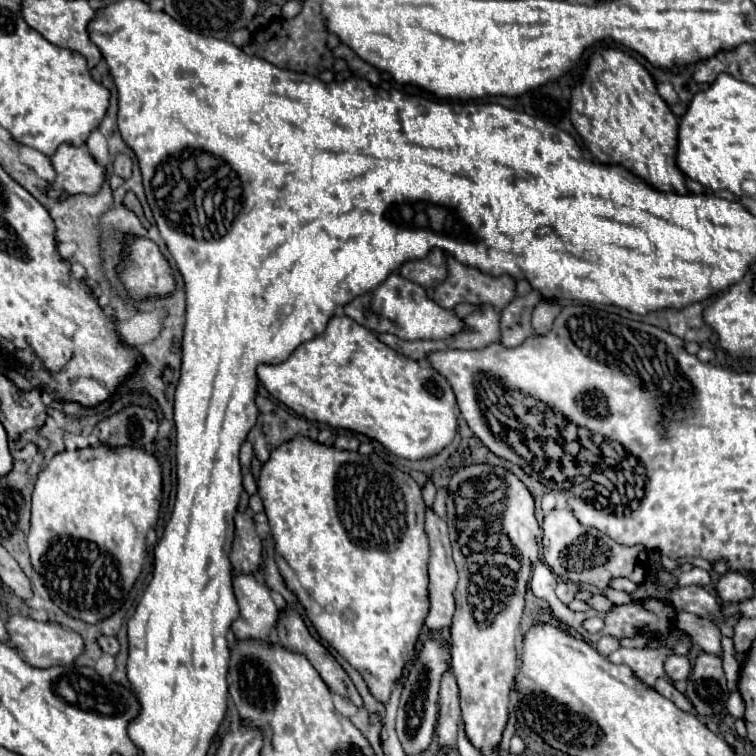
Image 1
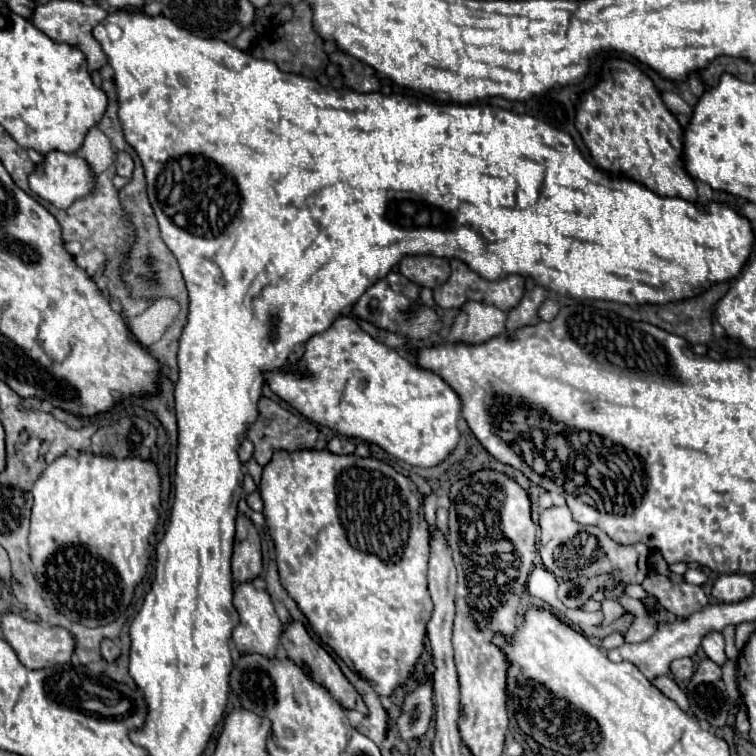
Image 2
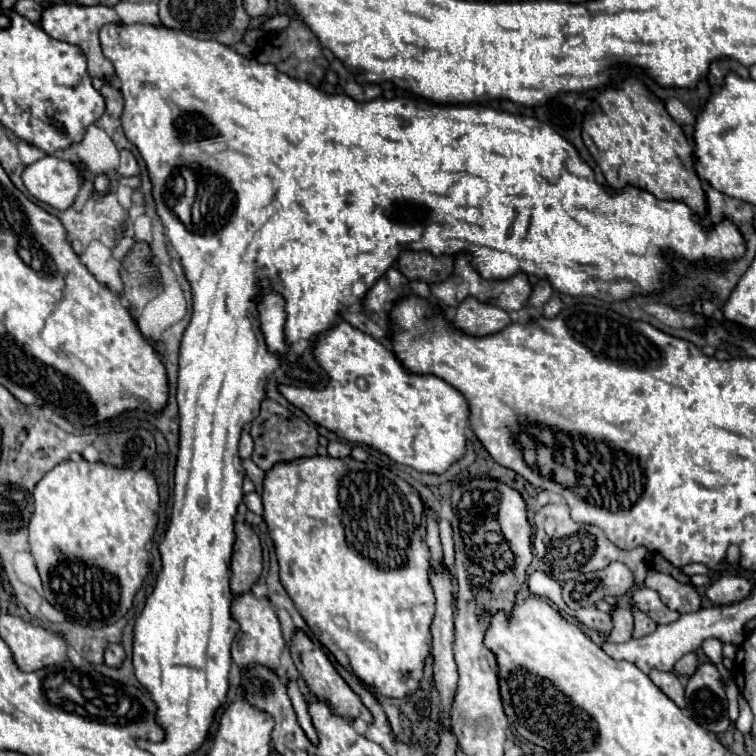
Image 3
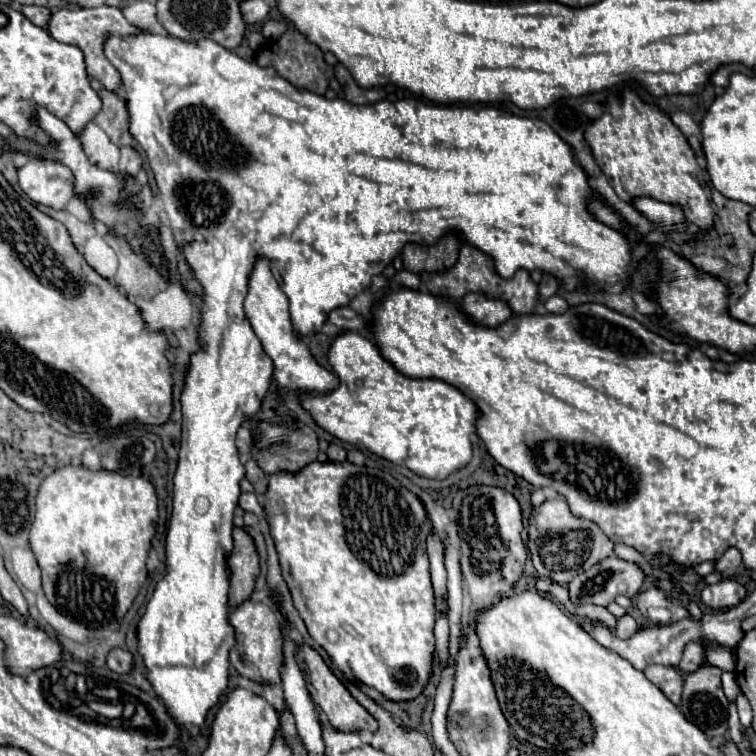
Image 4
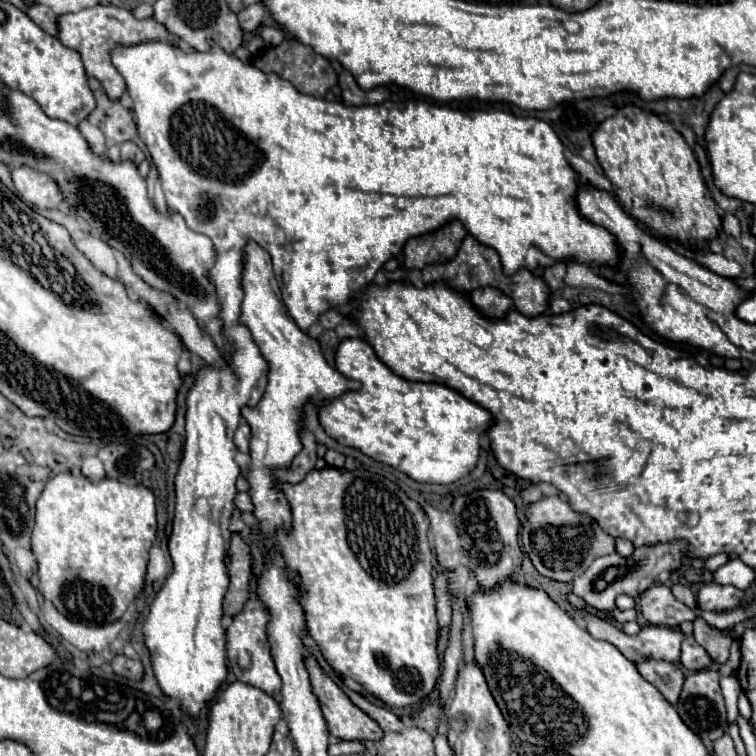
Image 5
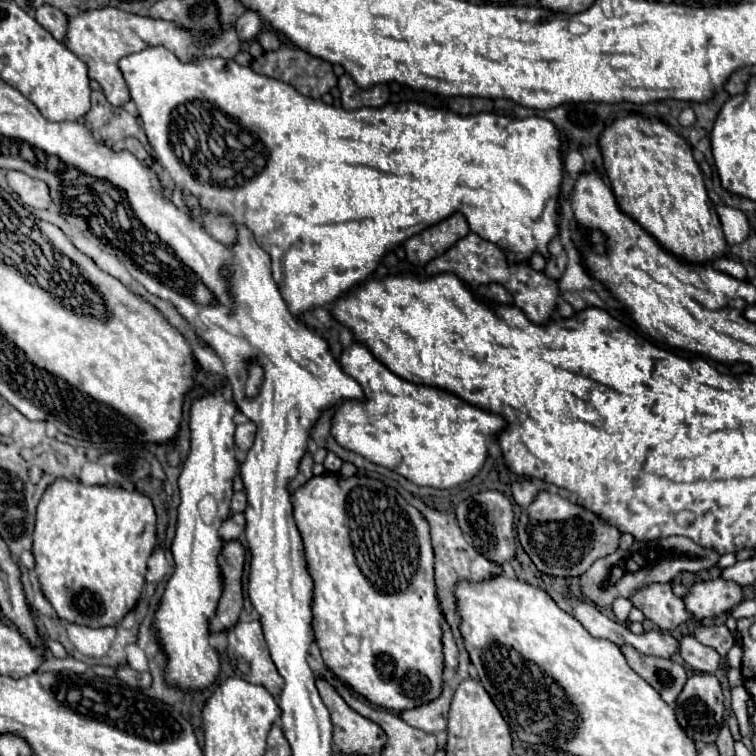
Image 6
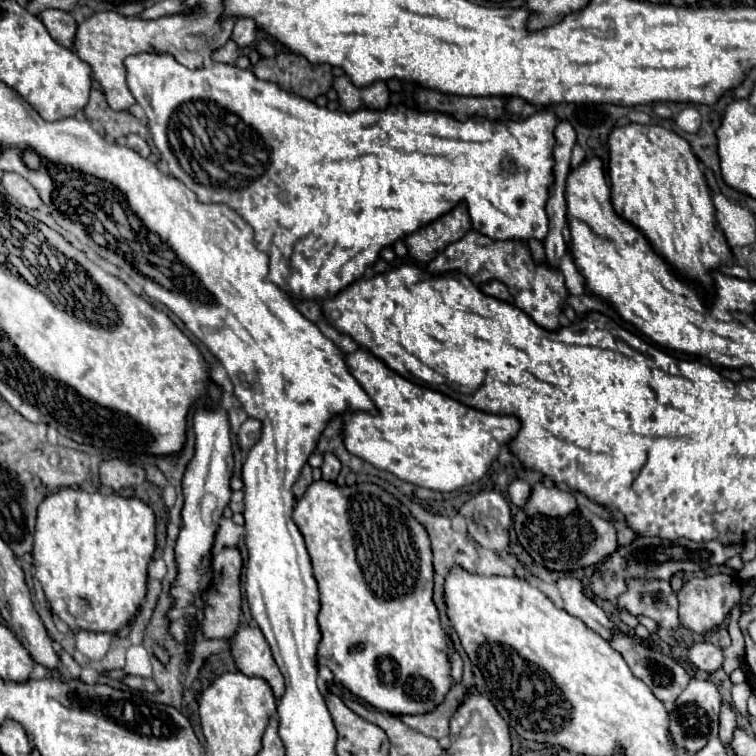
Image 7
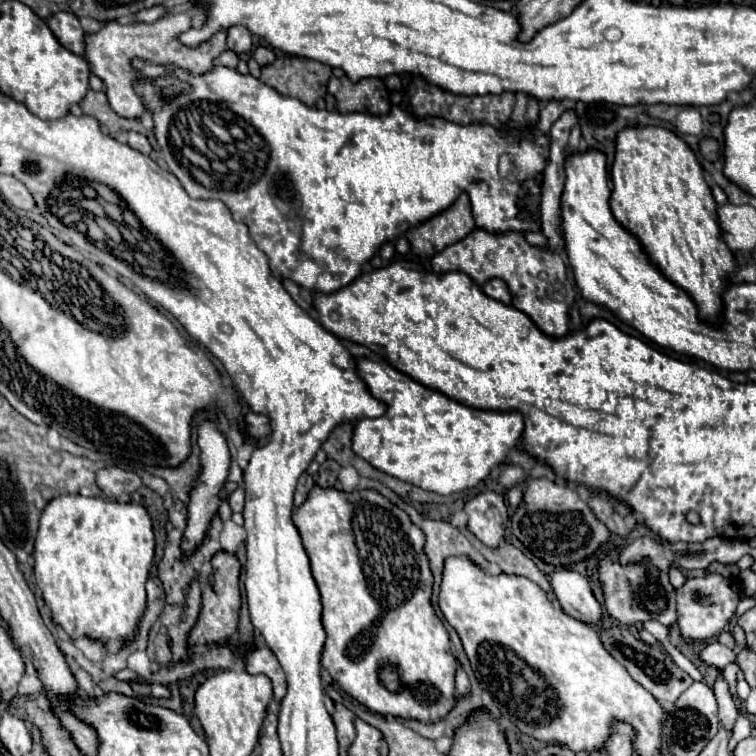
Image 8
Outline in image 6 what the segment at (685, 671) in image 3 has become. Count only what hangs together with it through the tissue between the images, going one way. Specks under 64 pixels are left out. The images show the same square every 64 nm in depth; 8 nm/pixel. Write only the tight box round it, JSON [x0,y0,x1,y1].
[680,634,720,672]

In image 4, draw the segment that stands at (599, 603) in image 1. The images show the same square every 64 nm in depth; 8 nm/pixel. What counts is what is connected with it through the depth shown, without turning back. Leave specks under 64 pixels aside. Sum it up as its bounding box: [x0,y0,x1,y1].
[614,614,638,640]

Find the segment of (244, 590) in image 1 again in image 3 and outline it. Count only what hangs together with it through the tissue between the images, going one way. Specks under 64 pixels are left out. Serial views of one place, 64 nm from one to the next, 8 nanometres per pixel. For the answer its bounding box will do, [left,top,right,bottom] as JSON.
[232,592,286,670]

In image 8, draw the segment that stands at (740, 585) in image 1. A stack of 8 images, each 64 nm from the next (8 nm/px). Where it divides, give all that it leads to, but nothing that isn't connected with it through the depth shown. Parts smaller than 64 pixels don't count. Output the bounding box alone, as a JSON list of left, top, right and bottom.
[676,574,740,642]

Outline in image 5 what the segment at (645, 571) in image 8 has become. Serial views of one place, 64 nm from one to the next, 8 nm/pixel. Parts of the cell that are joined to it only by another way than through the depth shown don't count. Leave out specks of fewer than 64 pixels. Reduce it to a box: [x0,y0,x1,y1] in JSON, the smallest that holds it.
[640,584,696,628]

